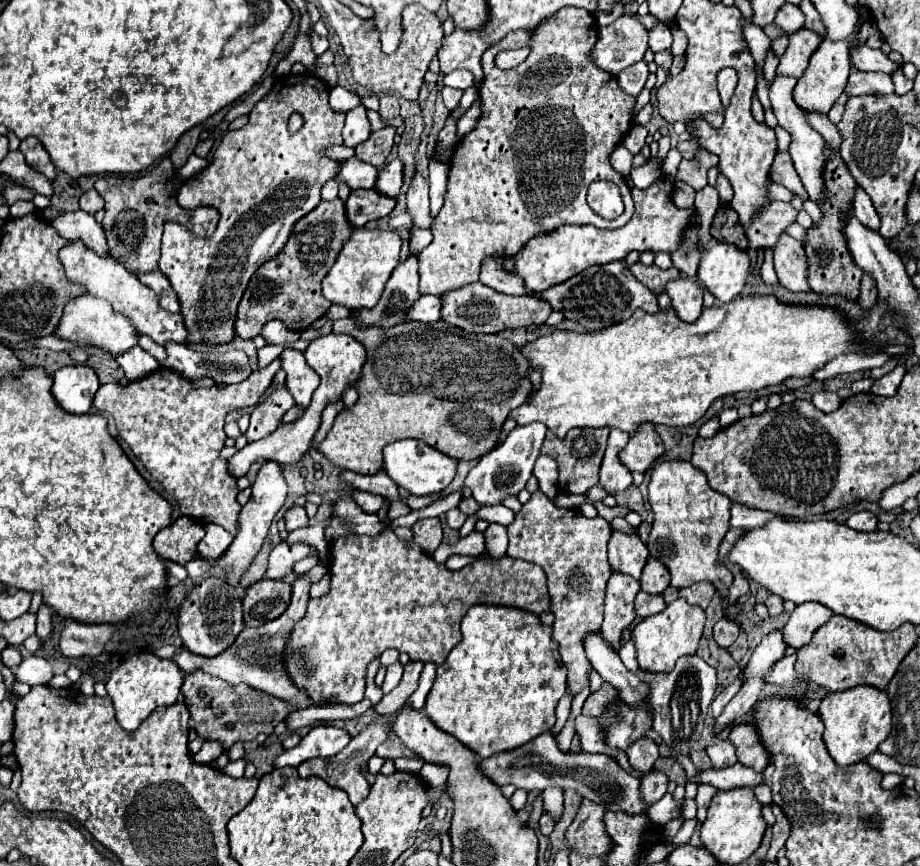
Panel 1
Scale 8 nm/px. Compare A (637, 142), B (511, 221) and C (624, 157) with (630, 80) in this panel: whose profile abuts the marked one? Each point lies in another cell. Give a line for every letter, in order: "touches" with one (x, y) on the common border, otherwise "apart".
A: apart
B: touches (622, 88)
C: apart

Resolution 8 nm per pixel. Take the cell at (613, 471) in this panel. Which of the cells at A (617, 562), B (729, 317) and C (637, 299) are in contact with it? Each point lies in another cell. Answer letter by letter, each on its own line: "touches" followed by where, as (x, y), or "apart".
A: apart
B: touches (621, 430)
C: apart

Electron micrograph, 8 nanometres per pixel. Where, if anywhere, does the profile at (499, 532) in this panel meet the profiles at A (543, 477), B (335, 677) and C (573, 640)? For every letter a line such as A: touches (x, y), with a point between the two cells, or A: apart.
A: apart
B: touches (492, 556)
C: touches (507, 540)

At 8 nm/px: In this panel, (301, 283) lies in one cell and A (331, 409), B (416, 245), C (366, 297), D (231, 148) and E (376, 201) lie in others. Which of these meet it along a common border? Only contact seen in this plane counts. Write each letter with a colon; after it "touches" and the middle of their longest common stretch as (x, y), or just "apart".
A: apart
B: apart
C: touches (331, 267)
D: touches (245, 291)
E: touches (347, 215)

